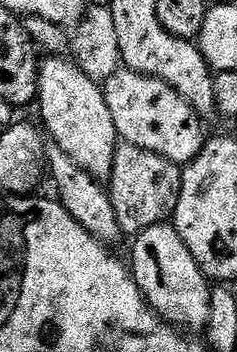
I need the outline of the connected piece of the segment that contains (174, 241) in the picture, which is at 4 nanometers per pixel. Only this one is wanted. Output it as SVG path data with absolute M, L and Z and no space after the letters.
M172 225L149 227L135 239L138 240L134 243L132 274L149 310L155 316L164 317L167 324L179 328L202 327L206 322L211 322L211 280L206 278L201 265L192 257L177 229Z

